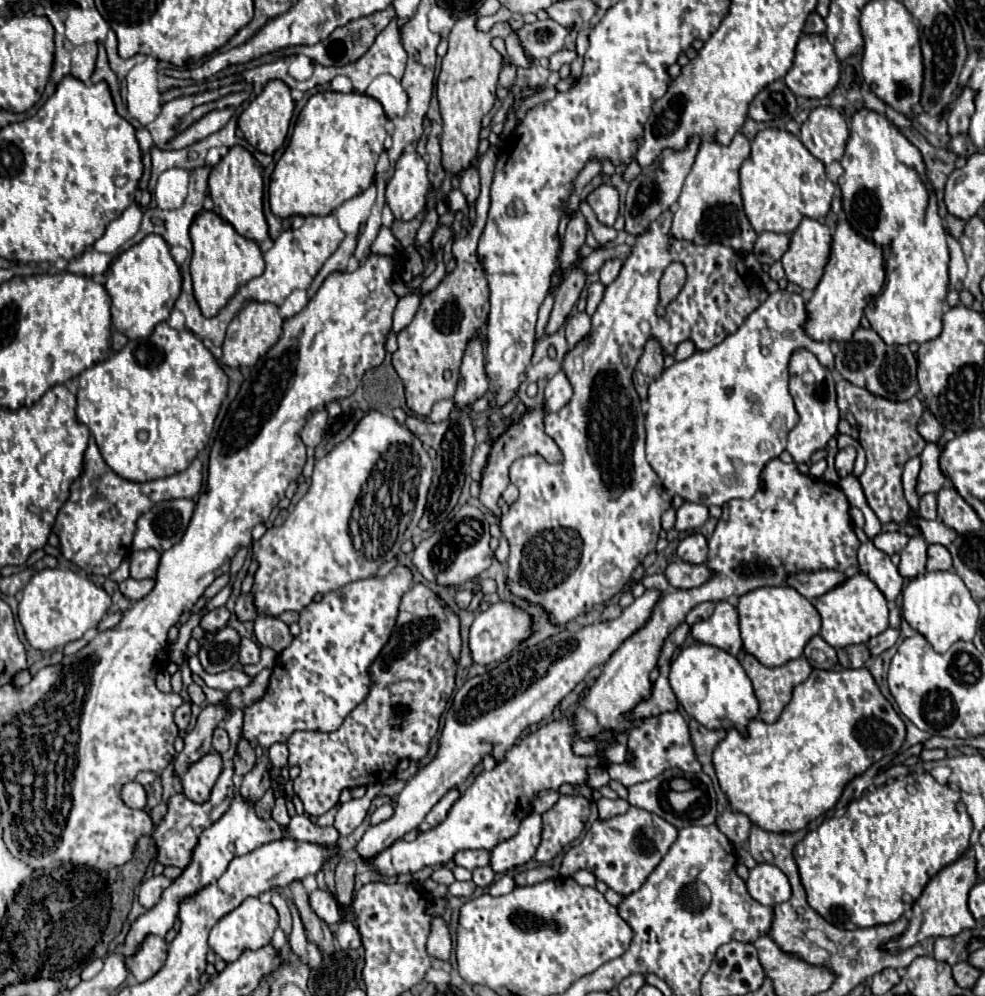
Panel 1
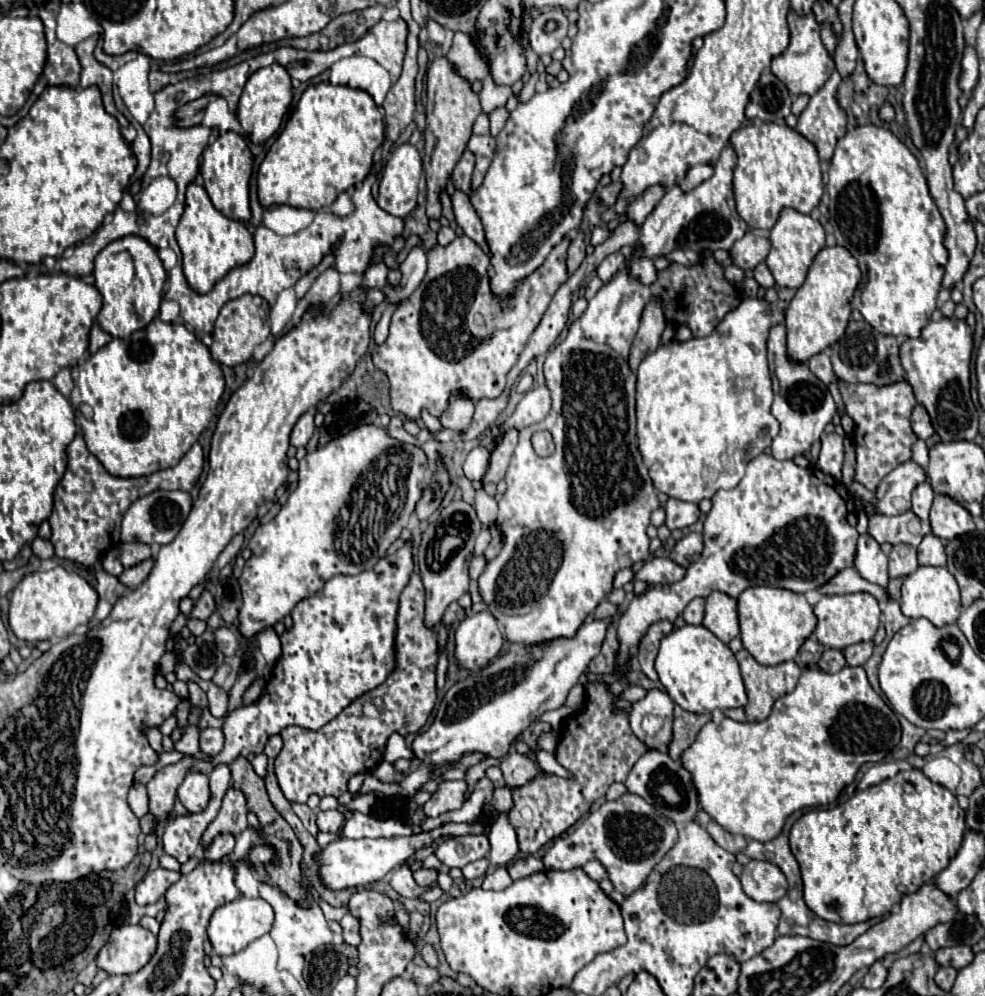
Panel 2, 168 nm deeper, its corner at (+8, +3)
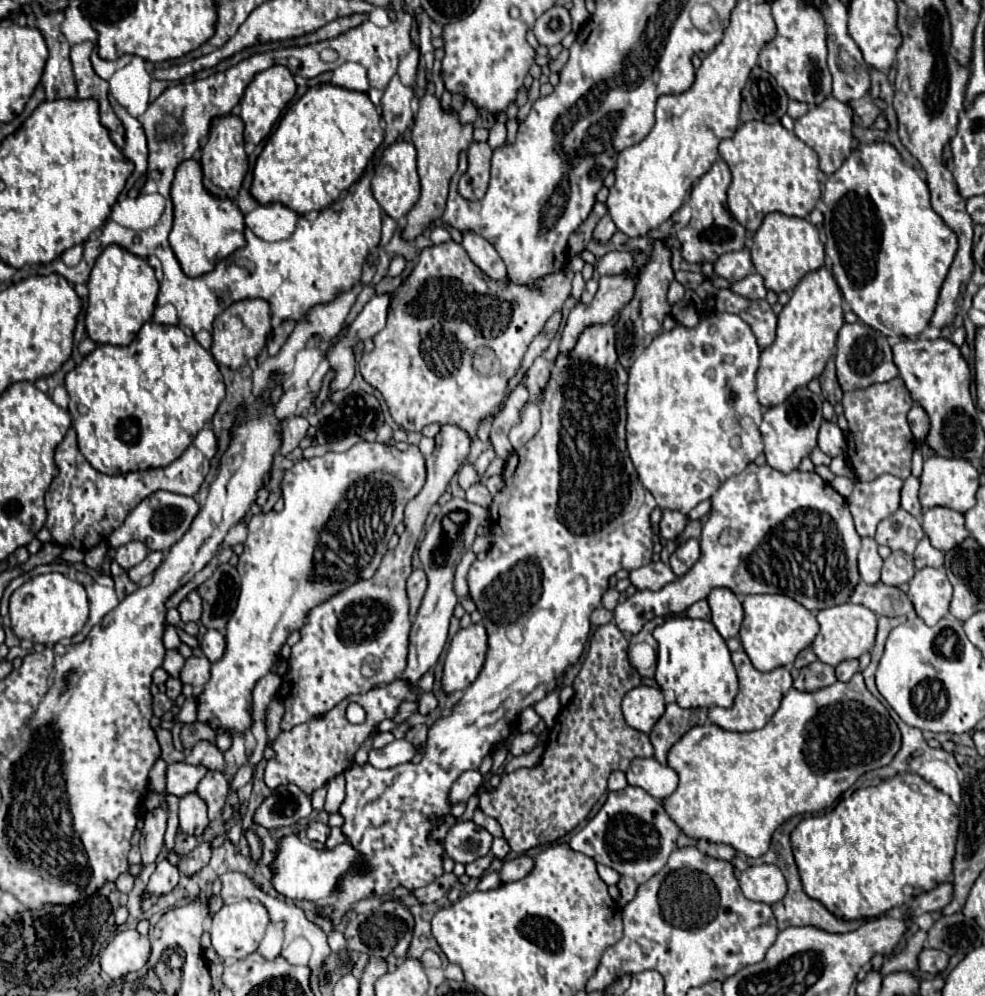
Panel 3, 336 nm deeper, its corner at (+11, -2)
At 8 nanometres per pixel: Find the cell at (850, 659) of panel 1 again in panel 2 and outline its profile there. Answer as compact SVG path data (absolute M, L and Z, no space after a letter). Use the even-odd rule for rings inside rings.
M826 649L818 661L818 667L824 673L838 673L842 667L846 667L846 659L842 655L842 651L836 649Z

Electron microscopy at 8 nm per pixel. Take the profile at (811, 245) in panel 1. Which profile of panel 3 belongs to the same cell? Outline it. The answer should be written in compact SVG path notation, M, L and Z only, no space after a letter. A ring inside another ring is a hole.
M771 212L765 216L761 228L755 234L751 256L755 270L765 278L767 290L773 290L777 294L791 292L807 272L817 270L825 264L823 242L817 228L805 218L785 216L781 212Z

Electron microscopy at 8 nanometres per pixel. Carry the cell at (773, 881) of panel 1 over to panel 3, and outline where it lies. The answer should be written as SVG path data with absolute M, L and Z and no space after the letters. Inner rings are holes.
M773 864L749 866L745 872L741 872L739 884L745 898L755 902L765 902L765 904L779 902L787 892L785 878L781 870Z

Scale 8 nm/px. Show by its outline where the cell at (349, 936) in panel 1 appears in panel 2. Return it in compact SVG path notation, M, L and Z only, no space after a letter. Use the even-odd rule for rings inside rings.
M346 913L340 921L342 929L344 929L344 941L348 945L360 945L360 925L358 925L358 917L354 917L352 913Z

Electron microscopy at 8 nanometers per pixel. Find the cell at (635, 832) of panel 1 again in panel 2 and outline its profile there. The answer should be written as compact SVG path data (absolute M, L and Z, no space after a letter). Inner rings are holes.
M624 793L618 801L606 801L600 809L590 813L578 829L558 837L554 845L544 855L546 869L576 869L590 859L598 859L610 873L614 889L624 897L638 891L646 877L652 873L654 865L676 845L678 831L674 821L662 817L650 803L634 793Z

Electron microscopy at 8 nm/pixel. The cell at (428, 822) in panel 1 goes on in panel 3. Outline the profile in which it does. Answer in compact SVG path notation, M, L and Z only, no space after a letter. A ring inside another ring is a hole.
M477 770L463 772L463 774L453 782L453 786L451 786L451 790L449 790L449 804L453 806L453 804L457 804L457 802L467 802L467 800L473 796L473 792L481 786L481 782L483 782L483 778L481 778L481 774L479 774Z

